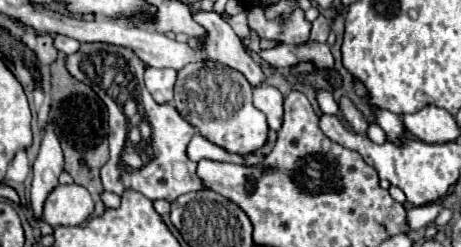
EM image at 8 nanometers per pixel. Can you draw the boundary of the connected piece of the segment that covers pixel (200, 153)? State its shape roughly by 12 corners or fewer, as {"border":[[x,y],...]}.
{"border":[[200,134],[190,140],[188,158],[228,160],[247,167],[242,156],[224,152]]}

